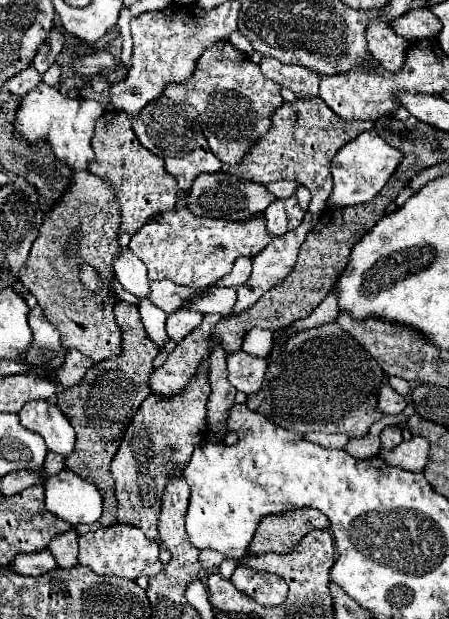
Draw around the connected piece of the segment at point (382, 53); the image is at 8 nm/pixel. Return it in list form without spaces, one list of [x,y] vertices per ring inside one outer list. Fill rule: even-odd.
[[[371,20],[369,28],[365,30],[365,38],[369,44],[369,52],[373,58],[385,66],[387,70],[399,70],[405,62],[405,50],[409,42],[401,36],[397,36],[391,28],[391,24],[383,20]]]

